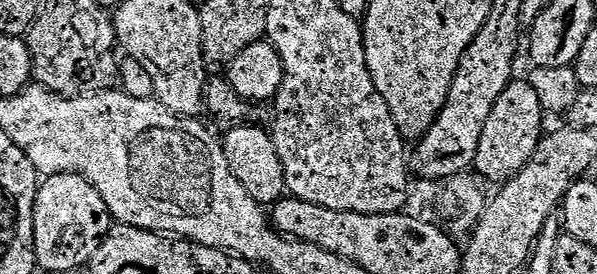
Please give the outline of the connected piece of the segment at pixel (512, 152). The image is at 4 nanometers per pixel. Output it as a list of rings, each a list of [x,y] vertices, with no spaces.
[[[514,80],[507,88],[503,88],[503,96],[495,100],[495,108],[491,110],[490,119],[487,120],[483,130],[483,137],[479,142],[479,152],[476,153],[474,171],[486,182],[493,182],[495,186],[509,182],[526,167],[527,161],[535,154],[535,148],[540,144],[545,132],[543,128],[545,113],[539,104],[538,93],[531,86],[528,80]]]

